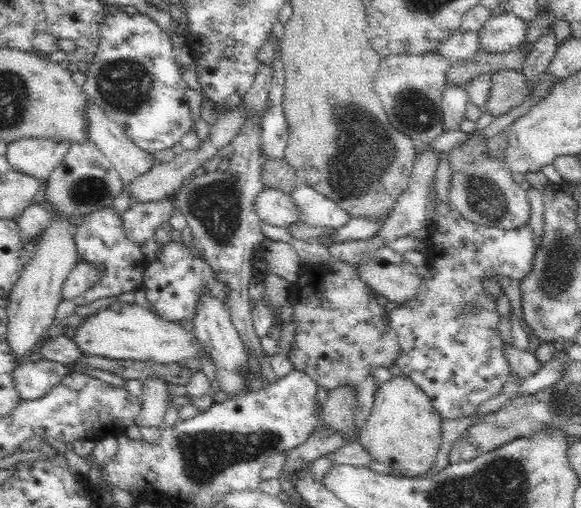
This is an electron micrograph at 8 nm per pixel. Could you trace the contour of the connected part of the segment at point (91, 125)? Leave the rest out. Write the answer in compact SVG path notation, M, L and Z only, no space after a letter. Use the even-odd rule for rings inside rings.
M91 98L86 104L86 135L109 159L120 175L125 188L141 174L148 172L154 163L154 155L144 153L126 137L122 127L110 120Z

